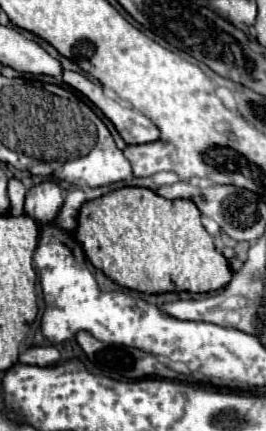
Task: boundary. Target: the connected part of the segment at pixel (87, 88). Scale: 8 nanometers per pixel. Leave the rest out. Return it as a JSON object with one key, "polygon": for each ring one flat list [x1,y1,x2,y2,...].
{"polygon":[[63,72,63,82,69,84,71,88,79,90,81,94,85,94,117,128,119,136,127,142,127,144,149,144,159,140,159,128,141,112,125,108,123,104,119,104,117,100,111,100,103,94,101,86,91,82,89,78,85,78,79,72]]}

